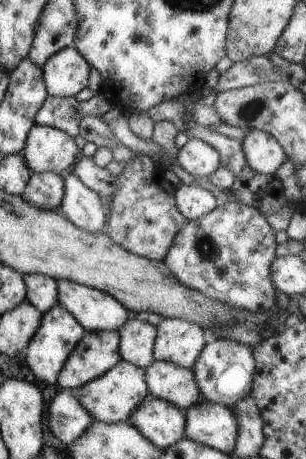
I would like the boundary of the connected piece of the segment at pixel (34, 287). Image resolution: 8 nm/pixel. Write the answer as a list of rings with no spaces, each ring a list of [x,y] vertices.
[[[25,274],[26,298],[41,313],[49,311],[57,302],[58,283],[55,278],[43,274]]]

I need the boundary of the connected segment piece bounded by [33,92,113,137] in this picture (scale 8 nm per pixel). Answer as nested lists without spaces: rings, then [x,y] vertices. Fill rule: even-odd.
[[[101,92],[87,101],[78,101],[75,97],[48,95],[33,121],[35,124],[62,129],[75,137],[79,134],[79,122],[82,118],[90,115],[102,117],[112,108],[110,101]]]

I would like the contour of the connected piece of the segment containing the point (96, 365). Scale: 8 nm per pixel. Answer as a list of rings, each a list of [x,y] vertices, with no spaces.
[[[85,331],[57,378],[58,386],[75,389],[102,376],[121,358],[119,331]]]

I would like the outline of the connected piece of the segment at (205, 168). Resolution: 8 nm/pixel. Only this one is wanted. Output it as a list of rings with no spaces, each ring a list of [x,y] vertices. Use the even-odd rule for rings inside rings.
[[[189,137],[186,144],[179,149],[177,161],[196,180],[212,174],[221,165],[219,152],[196,137]]]

